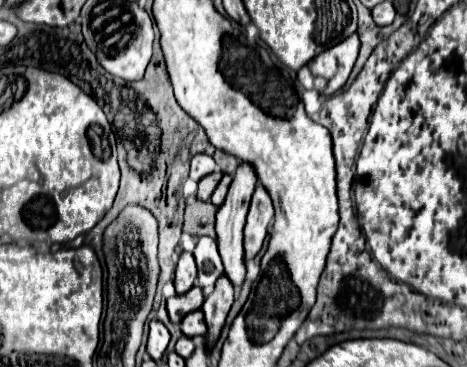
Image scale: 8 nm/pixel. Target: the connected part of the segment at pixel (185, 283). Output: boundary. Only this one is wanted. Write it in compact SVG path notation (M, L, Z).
M182 252L180 260L176 264L176 278L174 278L174 286L176 286L176 294L184 294L188 292L196 282L196 262L194 256L190 252Z

